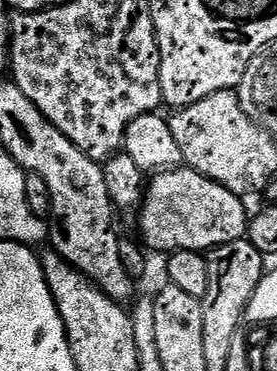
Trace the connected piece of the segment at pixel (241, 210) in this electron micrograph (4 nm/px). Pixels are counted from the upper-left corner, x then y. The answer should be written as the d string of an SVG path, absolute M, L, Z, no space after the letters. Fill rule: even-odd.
M172 168L156 173L146 187L138 211L139 230L143 233L146 249L198 250L206 252L221 244L241 240L247 236L249 210L243 207L244 199L229 192L221 184L209 180L190 168Z

